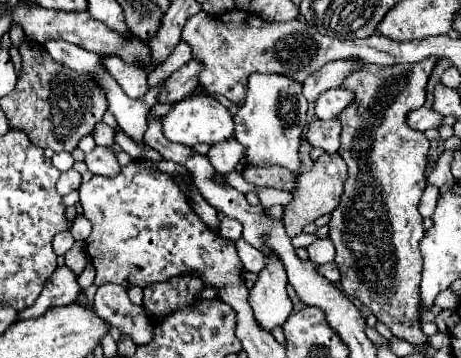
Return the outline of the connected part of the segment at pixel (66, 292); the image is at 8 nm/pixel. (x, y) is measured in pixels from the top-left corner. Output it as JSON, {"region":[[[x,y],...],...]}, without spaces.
{"region":[[[64,265],[58,267],[52,277],[48,279],[48,283],[44,285],[40,297],[36,299],[36,303],[28,309],[24,309],[20,313],[22,319],[30,319],[30,317],[40,317],[44,315],[50,307],[58,307],[58,305],[68,305],[74,303],[76,297],[80,295],[80,285],[76,281],[76,275]]]}

